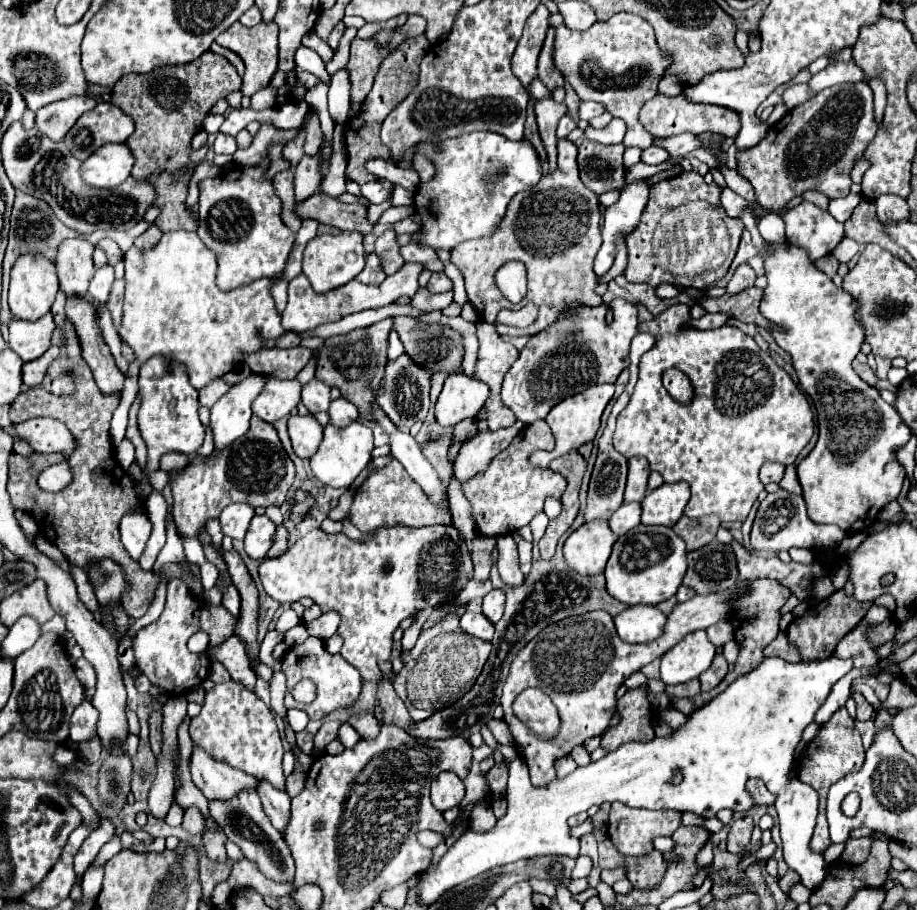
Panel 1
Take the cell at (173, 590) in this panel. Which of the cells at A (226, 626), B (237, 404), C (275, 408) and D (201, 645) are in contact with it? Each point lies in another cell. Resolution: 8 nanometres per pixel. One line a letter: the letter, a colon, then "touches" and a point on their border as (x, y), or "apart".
A: touches (199, 615)
B: apart
C: apart
D: touches (187, 644)

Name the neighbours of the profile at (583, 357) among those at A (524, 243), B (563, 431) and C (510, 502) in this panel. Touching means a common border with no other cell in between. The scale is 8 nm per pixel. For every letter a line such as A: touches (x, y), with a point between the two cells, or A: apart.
A: touches (564, 314)
B: touches (576, 393)
C: touches (533, 422)

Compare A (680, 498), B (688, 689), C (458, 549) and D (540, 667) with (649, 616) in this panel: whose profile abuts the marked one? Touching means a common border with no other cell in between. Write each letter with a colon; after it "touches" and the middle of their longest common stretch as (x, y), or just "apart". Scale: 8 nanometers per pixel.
A: apart
B: apart
C: apart
D: touches (636, 643)

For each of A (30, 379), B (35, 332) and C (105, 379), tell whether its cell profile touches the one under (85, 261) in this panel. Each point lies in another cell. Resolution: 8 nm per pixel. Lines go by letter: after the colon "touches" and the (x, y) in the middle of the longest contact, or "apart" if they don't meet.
A: apart
B: apart
C: touches (76, 296)

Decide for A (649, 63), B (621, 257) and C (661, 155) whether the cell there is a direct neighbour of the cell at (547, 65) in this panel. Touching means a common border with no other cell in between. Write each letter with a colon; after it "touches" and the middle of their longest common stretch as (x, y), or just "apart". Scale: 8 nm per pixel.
A: touches (552, 54)
B: apart
C: apart

